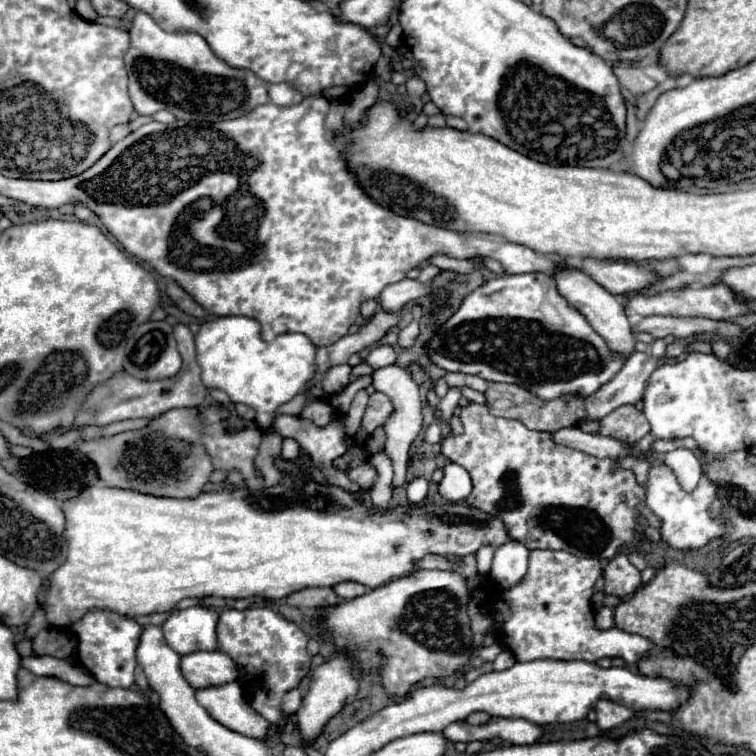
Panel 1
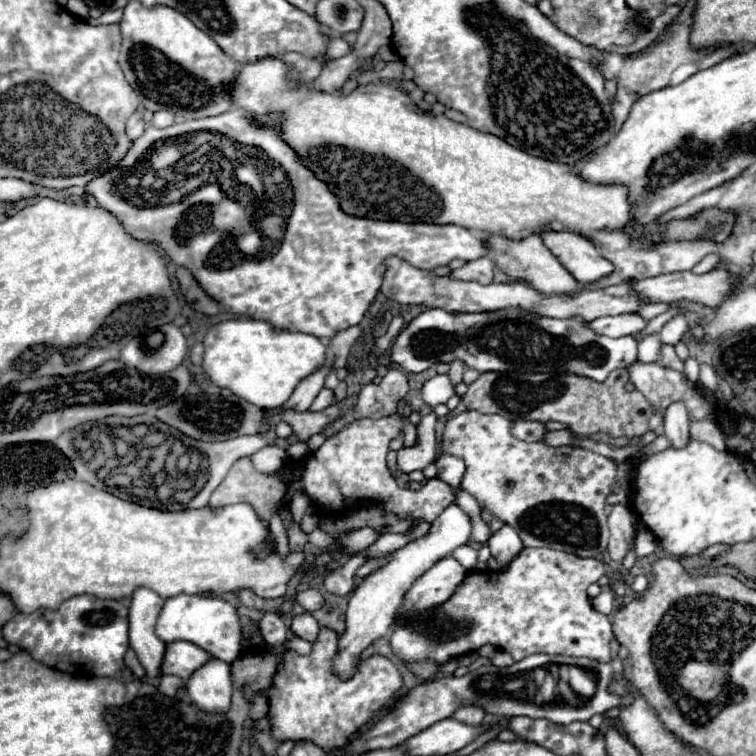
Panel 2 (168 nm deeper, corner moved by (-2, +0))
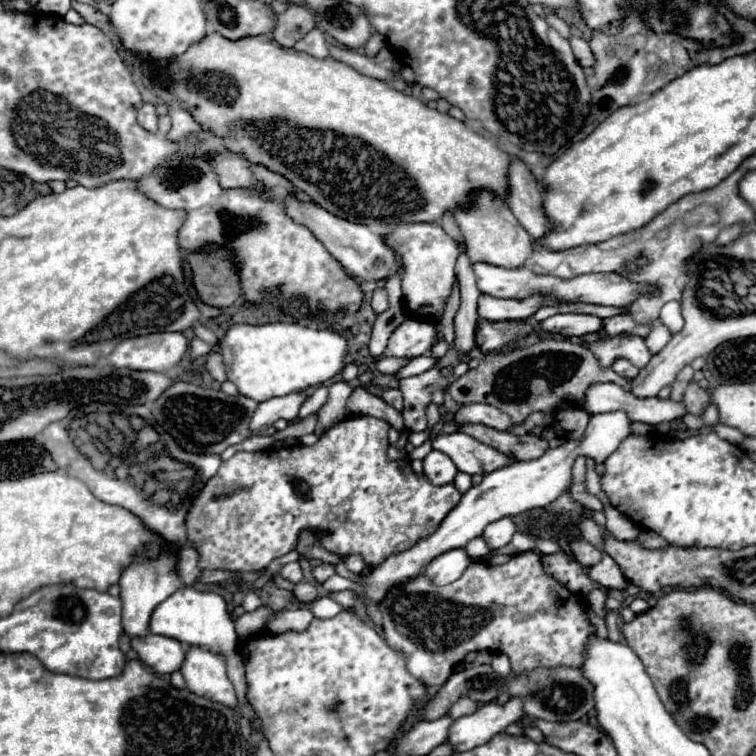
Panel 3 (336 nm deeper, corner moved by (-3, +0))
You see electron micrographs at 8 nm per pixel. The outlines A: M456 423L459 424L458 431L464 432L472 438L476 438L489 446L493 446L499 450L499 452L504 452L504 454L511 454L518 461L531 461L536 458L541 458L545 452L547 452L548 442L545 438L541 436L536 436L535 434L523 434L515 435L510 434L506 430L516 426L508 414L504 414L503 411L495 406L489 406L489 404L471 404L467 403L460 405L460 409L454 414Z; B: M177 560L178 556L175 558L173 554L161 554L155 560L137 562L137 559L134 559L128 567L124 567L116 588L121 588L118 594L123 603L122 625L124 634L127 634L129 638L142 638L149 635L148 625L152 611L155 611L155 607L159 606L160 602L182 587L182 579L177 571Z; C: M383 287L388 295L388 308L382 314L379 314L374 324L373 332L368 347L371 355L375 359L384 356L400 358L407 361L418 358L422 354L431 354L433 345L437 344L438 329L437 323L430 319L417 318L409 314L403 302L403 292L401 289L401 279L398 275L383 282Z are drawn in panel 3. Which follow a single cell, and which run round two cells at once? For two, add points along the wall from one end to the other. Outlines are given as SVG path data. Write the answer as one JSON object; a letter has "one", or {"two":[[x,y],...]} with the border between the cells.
{"A":{"two":[[456,422],[478,422],[491,428],[505,431]]},"B":"one","C":{"two":[[411,316],[388,338],[384,354]]}}

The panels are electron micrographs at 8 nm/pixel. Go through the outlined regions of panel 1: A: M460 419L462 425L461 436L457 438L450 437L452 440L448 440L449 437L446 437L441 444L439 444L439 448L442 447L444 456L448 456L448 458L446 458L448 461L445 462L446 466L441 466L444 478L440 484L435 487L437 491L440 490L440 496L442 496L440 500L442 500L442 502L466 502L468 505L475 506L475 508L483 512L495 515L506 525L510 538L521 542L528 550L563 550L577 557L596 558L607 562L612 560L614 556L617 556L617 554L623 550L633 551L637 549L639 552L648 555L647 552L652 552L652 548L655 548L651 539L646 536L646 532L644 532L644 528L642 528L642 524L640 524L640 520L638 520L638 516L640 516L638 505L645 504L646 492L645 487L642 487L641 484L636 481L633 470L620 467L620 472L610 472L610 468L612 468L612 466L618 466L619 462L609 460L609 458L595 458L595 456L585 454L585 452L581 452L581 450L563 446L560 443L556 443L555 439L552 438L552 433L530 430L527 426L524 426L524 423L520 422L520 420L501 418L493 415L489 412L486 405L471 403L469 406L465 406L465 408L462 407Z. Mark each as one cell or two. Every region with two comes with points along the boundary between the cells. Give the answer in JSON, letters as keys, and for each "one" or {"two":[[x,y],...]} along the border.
{"A":{"two":[[447,461],[453,461],[461,465],[471,478],[472,488],[466,501]]}}

